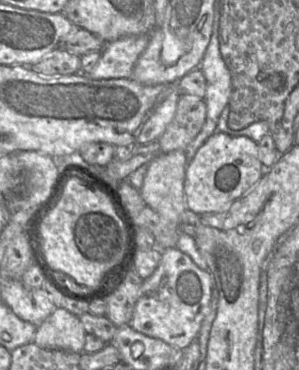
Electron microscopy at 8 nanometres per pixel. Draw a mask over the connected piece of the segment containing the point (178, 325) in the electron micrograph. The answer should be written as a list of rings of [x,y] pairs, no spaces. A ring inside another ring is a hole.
[[[155,242],[152,249],[159,252],[162,257],[153,274],[143,280],[129,326],[148,337],[160,339],[171,346],[183,349],[198,337],[201,323],[210,306],[213,276],[210,272],[200,269],[188,255],[177,248],[164,248]]]

